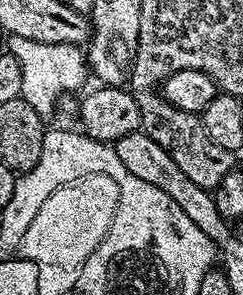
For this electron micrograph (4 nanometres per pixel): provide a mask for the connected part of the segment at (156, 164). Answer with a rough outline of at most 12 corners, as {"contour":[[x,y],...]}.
{"contour":[[144,131],[117,139],[120,163],[163,189],[209,239],[223,220],[212,194]]}

